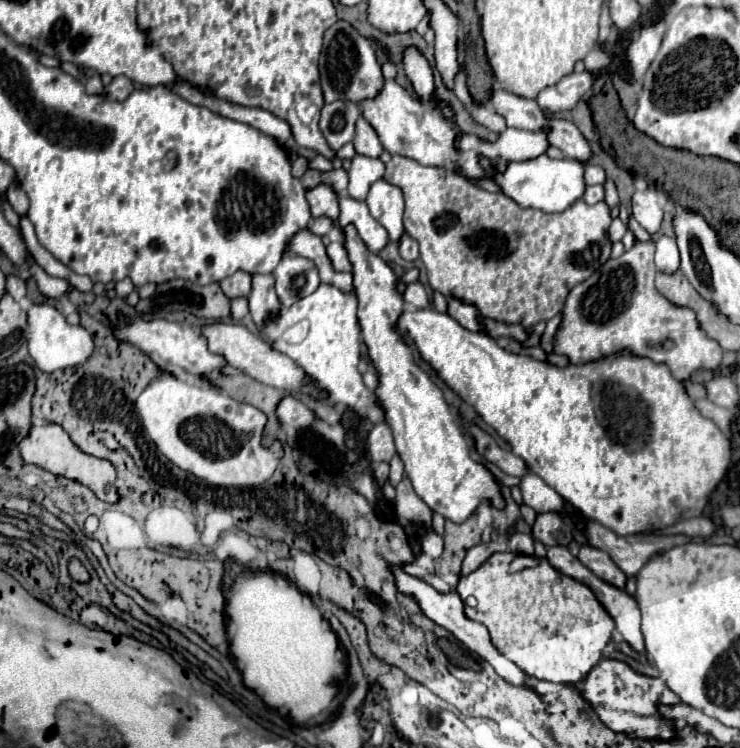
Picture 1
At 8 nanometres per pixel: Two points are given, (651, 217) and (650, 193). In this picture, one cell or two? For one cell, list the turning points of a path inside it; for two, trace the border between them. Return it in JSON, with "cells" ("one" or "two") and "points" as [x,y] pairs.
{"cells":"one","points":[[652,205]]}

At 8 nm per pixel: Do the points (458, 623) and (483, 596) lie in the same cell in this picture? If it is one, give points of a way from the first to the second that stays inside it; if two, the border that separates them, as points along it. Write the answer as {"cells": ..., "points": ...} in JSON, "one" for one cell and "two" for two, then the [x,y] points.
{"cells":"two","points":[[456,591],[463,599],[465,616],[484,624],[484,627],[489,631],[491,642],[495,645],[495,648],[523,671]]}

